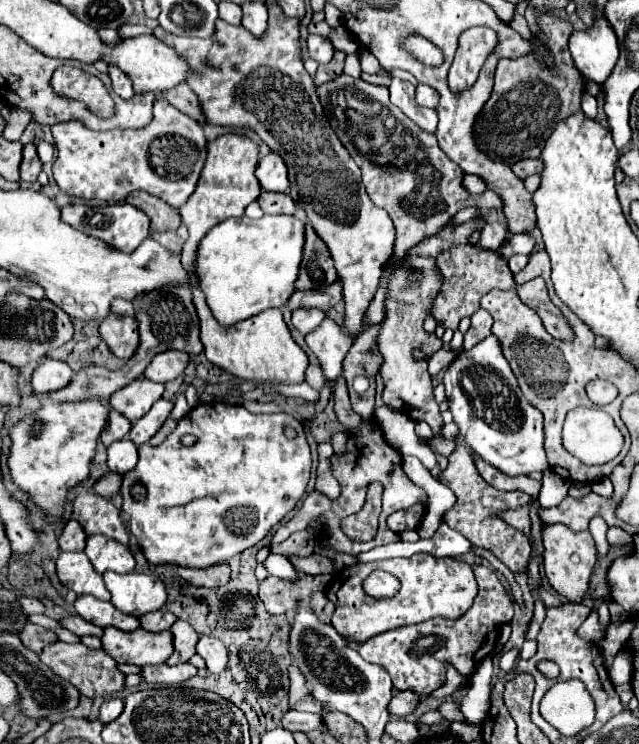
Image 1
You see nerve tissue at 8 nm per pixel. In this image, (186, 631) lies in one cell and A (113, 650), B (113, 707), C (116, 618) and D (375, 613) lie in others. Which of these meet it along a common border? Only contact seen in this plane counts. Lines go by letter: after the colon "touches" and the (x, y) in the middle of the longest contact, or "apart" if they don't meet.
A: touches (173, 645)
B: apart
C: apart
D: apart

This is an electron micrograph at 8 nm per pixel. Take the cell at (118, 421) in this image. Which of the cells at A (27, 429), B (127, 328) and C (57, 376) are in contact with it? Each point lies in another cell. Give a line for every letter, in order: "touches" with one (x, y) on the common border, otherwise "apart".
A: touches (105, 423)
B: apart
C: apart

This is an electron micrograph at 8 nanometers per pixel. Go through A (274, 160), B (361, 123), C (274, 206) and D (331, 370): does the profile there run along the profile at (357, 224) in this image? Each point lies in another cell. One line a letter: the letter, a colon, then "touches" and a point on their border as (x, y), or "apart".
A: touches (286, 167)
B: touches (360, 171)
C: touches (292, 198)
D: touches (345, 333)

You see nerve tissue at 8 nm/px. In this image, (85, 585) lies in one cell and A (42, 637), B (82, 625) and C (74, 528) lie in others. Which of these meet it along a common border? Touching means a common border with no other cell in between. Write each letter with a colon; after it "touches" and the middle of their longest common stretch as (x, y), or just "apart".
A: apart
B: apart
C: touches (72, 551)

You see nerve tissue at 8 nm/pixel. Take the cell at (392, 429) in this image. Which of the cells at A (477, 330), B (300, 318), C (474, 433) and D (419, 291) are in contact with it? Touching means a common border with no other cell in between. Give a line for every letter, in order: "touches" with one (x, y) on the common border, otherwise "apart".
A: apart
B: apart
C: apart
D: touches (401, 411)

